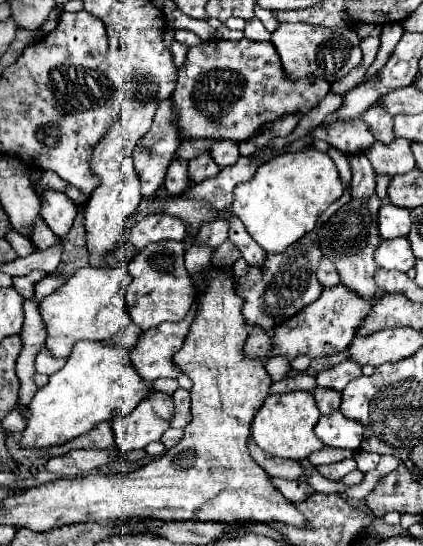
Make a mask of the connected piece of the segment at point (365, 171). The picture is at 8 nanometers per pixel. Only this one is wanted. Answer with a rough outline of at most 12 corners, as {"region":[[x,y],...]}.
{"region":[[365,154],[351,158],[353,198],[373,196],[377,174]]}

